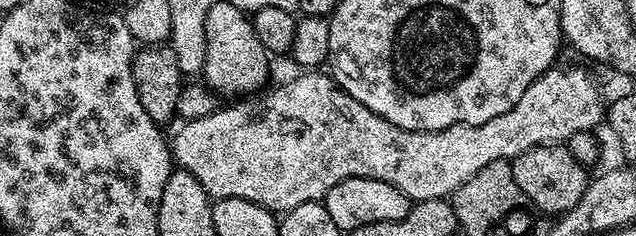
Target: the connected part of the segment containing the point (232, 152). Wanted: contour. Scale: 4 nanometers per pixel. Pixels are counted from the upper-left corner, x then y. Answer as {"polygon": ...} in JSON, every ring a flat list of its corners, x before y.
{"polygon":[[553,65,547,71,542,72,537,79,532,82,526,89,526,93,522,93,522,97,517,103,506,113,502,113,498,117,494,117,485,123,455,123,442,129,441,131,411,131,404,129,390,121,383,119,381,115,370,110,364,103,358,102,353,97,351,90,339,87,341,84,335,78,331,79,328,75,323,75,320,69,308,69,297,79,292,79,289,83,284,83,281,87,276,87,272,91,272,100,268,103,268,108,261,113,257,119,240,119,240,115,234,108,228,107,217,109,211,115,202,117,201,119,190,119,183,124,184,128,173,138,170,143,172,158,183,170,189,171,201,185,208,190,209,196,213,200,225,199,226,197,242,197,246,201,254,201,263,207,269,207,271,211,277,213,287,213,304,202,314,202,323,200,329,189,334,185,338,185,347,179,357,179,358,177,366,177,367,179,381,179,390,185,399,188,409,200,419,201,421,199,443,199,451,196,466,181,470,181,470,177,474,177,474,173,478,173,478,169,482,169,485,165,490,165,490,161,498,161,499,159,514,160,522,153,526,153,534,147,543,145,560,145,569,140,572,135,579,135,583,131,592,131,600,126,606,115,605,100,600,100,600,87,592,80,592,75,584,67,560,67,561,65]]}

